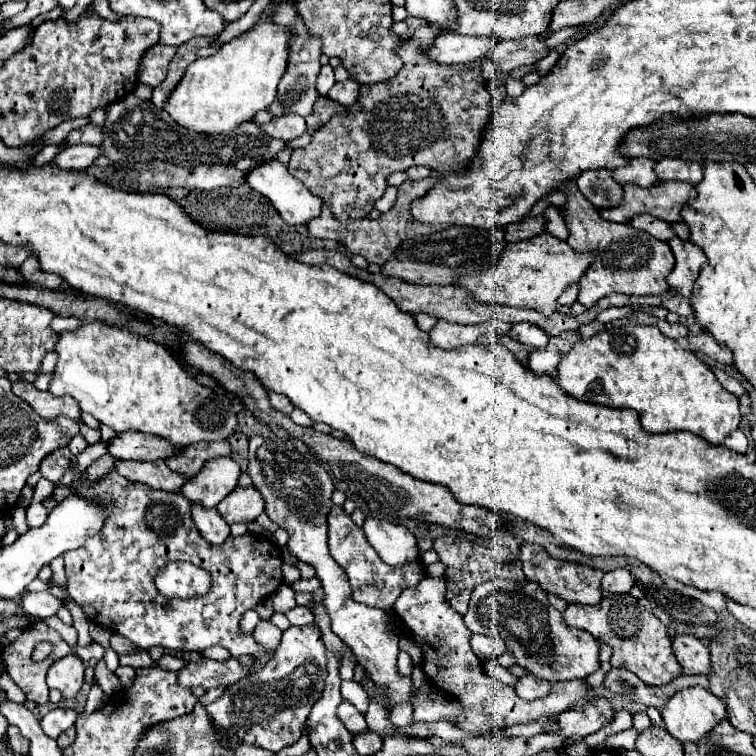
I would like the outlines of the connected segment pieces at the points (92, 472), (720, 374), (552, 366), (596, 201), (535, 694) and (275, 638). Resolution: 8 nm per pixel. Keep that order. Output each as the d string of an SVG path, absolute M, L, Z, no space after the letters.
M108 453L101 456L86 469L86 479L93 481L102 477L113 468L115 460L116 459Z
M713 368L713 374L717 376L717 380L719 380L731 394L735 394L735 396L745 394L745 388L741 386L741 382L739 382L737 378L733 378L731 374L727 374L725 370L721 370L721 368Z
M551 338L551 342L545 348L531 350L529 354L529 370L533 374L555 374L557 364L561 362L563 352L557 348L557 340Z
M609 170L583 172L577 178L577 188L597 208L613 208L623 198L623 186L611 178Z
M527 674L527 676L521 676L515 684L515 692L519 698L523 700L537 700L537 698L543 698L547 696L551 690L551 682L545 682L541 678L533 678L533 674Z
M259 622L257 626L255 626L255 630L253 630L253 635L255 640L261 646L261 650L259 650L259 654L263 654L263 652L267 652L267 654L273 654L275 650L277 650L277 646L279 646L279 642L281 642L281 630L273 624L273 622Z

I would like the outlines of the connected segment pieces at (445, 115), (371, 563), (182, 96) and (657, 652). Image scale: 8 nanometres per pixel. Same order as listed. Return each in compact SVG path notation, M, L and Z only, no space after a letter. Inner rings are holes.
M425 22L415 28L415 32L403 40L395 54L403 60L403 70L381 84L363 84L359 88L359 98L355 104L345 106L345 114L335 114L329 124L313 134L313 140L305 148L297 148L287 164L289 174L301 180L317 198L329 204L333 218L339 222L367 218L375 202L383 196L387 188L385 178L395 170L407 170L411 166L427 166L437 174L447 174L465 168L465 164L475 156L481 142L481 134L487 128L493 102L489 94L487 80L481 70L473 70L473 64L449 66L437 64L427 58L425 48L433 44L439 28Z
M341 506L331 508L327 522L329 522L329 552L333 560L341 564L341 568L347 572L355 602L365 602L367 606L389 610L405 588L417 586L425 576L425 566L421 562L407 562L405 566L389 566L381 562L379 554L373 550L373 546L369 546L365 532L359 526L355 526L351 516Z
M273 22L255 24L249 32L233 38L215 56L191 62L181 82L169 94L163 110L183 128L201 134L229 134L241 122L249 122L259 110L269 108L277 84L287 68L289 28Z
M607 594L595 606L569 604L563 612L563 620L579 630L587 630L599 642L605 642L613 648L609 664L613 668L625 668L637 674L647 686L663 686L679 676L681 666L673 656L671 638L667 628L649 612L641 610L639 602L631 594Z

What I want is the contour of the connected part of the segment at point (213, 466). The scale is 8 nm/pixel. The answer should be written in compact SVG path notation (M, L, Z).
M231 456L213 458L201 468L201 474L185 482L179 492L191 502L201 502L207 508L213 508L233 492L239 474L239 464Z

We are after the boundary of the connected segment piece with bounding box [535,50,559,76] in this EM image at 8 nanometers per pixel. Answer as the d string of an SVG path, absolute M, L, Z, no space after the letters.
M551 50L545 58L541 58L537 64L535 64L535 68L537 68L537 72L543 76L543 74L547 74L553 66L555 66L555 62L557 62L557 58L559 58L559 52L557 50Z

